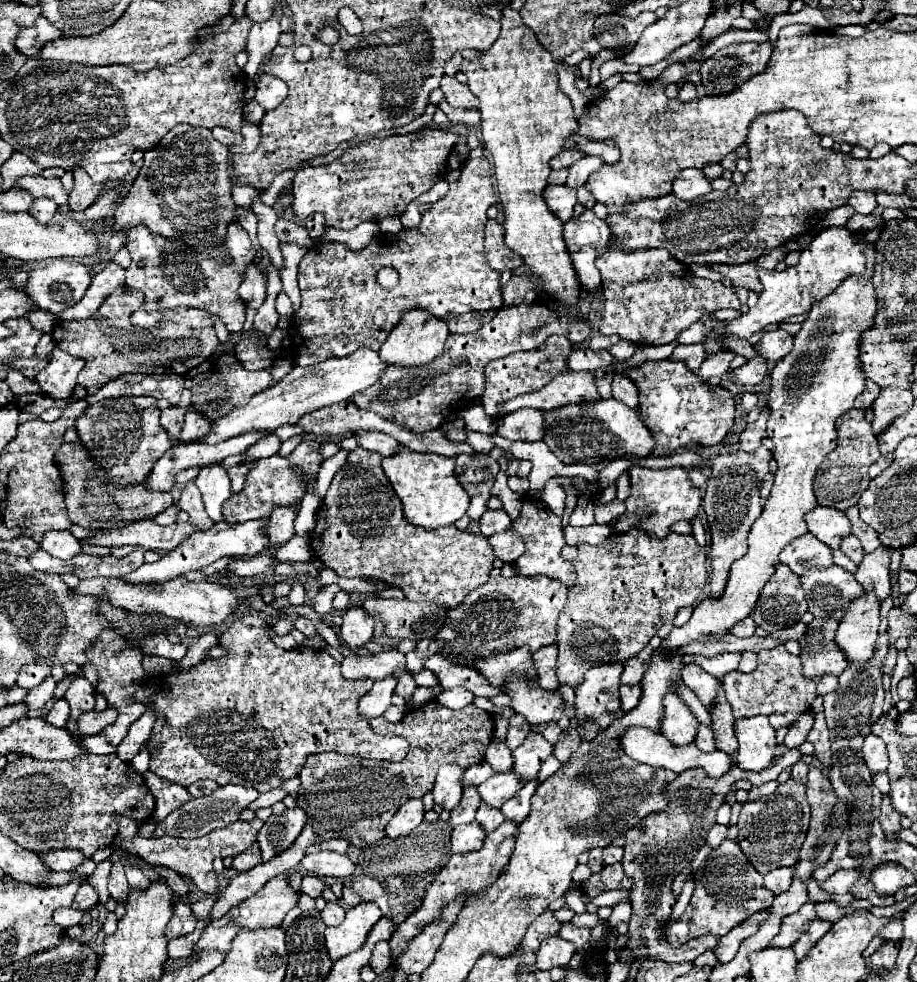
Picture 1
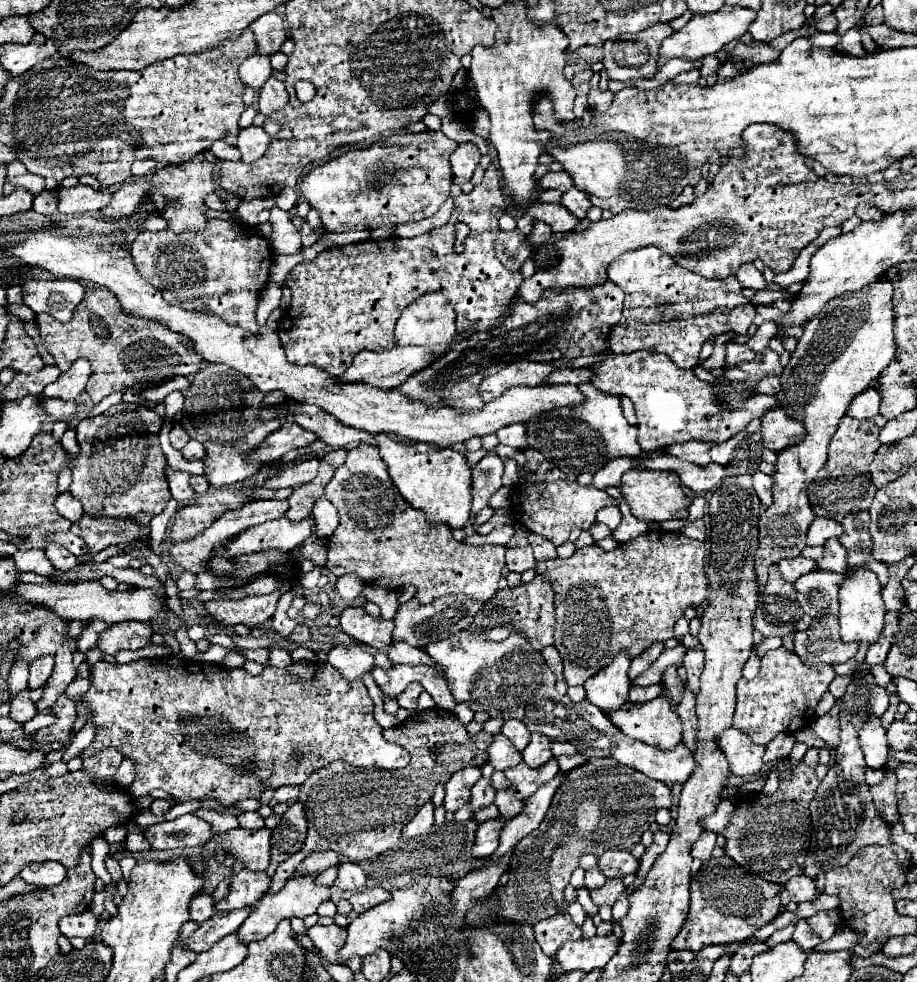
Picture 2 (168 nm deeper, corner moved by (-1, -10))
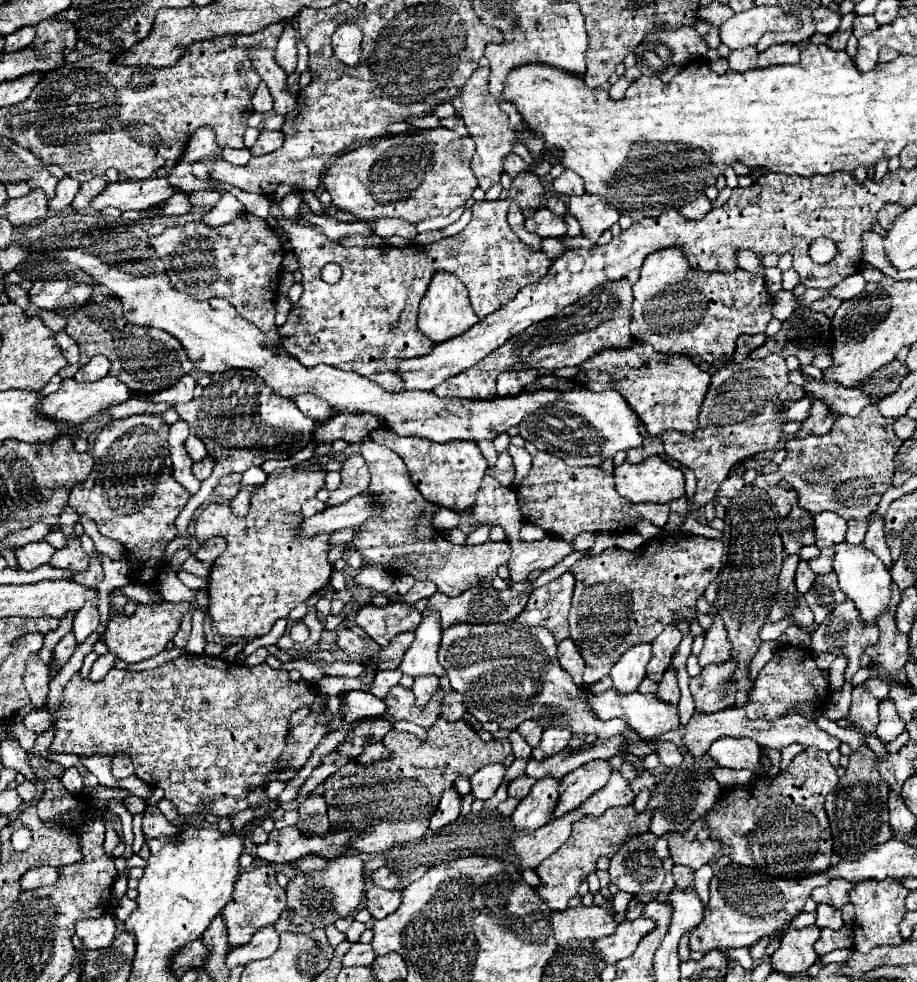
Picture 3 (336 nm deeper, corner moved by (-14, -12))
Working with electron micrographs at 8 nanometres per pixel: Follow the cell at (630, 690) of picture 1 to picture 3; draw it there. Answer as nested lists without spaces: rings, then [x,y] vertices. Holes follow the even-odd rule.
[[[670,666],[670,668],[664,672],[664,676],[662,676],[660,684],[658,684],[658,692],[656,692],[656,696],[658,696],[660,700],[664,700],[664,702],[678,704],[678,700],[680,700],[680,690],[678,690],[678,682],[676,682],[676,670],[674,670],[674,666]]]

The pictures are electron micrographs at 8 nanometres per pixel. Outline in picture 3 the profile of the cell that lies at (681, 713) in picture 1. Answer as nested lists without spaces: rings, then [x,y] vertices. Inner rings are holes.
[[[586,690],[586,698],[590,708],[594,710],[594,714],[600,720],[610,720],[610,718],[622,718],[642,740],[652,740],[658,738],[670,730],[676,730],[680,726],[680,716],[678,716],[678,708],[674,704],[664,704],[662,700],[658,700],[654,694],[640,694],[640,692],[632,692],[632,694],[616,694],[614,690],[608,690],[604,694],[592,694],[590,690]]]

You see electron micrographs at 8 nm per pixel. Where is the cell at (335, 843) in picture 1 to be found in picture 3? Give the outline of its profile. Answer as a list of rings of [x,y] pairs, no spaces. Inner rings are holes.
[[[304,856],[296,864],[298,864],[298,870],[302,870],[304,874],[310,874],[314,870],[324,870],[326,864],[328,864],[328,860],[322,858],[322,856]]]

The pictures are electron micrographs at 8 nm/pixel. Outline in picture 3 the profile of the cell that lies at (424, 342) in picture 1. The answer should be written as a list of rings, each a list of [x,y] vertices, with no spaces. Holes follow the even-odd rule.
[[[436,272],[436,276],[432,278],[432,282],[428,286],[428,292],[424,294],[424,298],[420,302],[420,314],[418,314],[420,332],[424,332],[424,336],[428,336],[428,340],[432,340],[432,342],[444,342],[448,338],[454,338],[454,336],[466,332],[476,322],[478,322],[478,316],[474,314],[474,310],[470,306],[468,290],[464,288],[464,284],[458,278],[454,278],[452,274]]]

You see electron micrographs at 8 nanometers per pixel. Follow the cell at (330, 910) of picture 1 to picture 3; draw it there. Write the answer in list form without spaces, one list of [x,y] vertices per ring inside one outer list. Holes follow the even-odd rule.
[[[352,942],[350,950],[344,954],[344,966],[370,966],[374,960],[374,952],[370,948],[370,944],[362,944],[362,942]]]

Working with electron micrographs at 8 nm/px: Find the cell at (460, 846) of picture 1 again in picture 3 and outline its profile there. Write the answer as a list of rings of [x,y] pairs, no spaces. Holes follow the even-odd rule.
[[[542,778],[536,780],[530,794],[518,804],[516,812],[512,814],[514,832],[534,832],[542,824],[546,824],[552,806],[558,800],[558,780]]]

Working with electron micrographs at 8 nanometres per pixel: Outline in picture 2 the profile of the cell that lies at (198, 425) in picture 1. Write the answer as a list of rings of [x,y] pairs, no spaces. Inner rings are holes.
[[[191,440],[183,450],[181,450],[183,458],[185,460],[203,460],[205,458],[205,448],[197,442],[197,440]]]

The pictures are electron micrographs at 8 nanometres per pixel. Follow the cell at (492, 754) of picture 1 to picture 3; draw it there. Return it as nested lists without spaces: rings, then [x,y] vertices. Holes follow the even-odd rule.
[[[516,730],[510,732],[508,740],[510,740],[510,744],[512,744],[512,752],[514,752],[516,758],[530,758],[530,756],[532,756],[532,748],[526,744],[526,740],[524,740]]]

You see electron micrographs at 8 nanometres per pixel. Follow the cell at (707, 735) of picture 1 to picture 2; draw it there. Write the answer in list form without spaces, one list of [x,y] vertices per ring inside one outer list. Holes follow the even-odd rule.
[[[685,686],[683,698],[679,700],[679,708],[677,714],[683,722],[683,744],[689,750],[695,750],[695,724],[697,724],[697,716],[695,716],[695,694]]]

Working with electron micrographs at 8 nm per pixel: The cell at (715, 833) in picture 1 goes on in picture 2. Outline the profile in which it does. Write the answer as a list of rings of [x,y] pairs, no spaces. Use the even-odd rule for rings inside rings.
[[[703,832],[697,842],[691,846],[691,856],[693,858],[699,858],[699,860],[707,860],[711,858],[711,852],[715,848],[715,834],[713,832]]]

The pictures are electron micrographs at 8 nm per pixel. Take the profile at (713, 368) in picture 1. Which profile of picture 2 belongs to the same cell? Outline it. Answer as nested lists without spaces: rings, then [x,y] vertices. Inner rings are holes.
[[[739,342],[727,344],[727,366],[737,366],[739,362],[751,362],[753,358],[755,358],[755,352],[745,344],[739,344]]]

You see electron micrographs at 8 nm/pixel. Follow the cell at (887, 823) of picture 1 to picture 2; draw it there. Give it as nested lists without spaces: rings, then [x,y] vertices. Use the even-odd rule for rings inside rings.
[[[885,768],[883,782],[877,784],[877,786],[871,786],[871,794],[873,794],[875,806],[879,808],[879,812],[881,812],[885,822],[897,822],[899,820],[895,786],[897,786],[897,776],[893,772],[887,772],[887,768]]]

